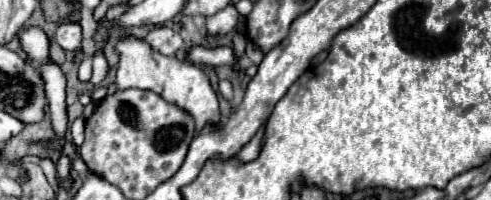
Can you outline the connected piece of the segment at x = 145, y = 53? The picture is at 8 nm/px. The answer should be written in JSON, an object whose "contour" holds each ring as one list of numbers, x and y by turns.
{"contour":[[121,37,115,45,115,51,119,53,119,63,117,63,117,87,119,89,149,89,161,95,165,101,179,105,181,109,189,111,195,117,195,127,197,133,199,129,205,127,205,123,215,123,219,121,219,103,217,95,211,89,209,77,203,73,201,67,181,61,177,57,165,57,159,51,151,51,145,39,137,37]]}

